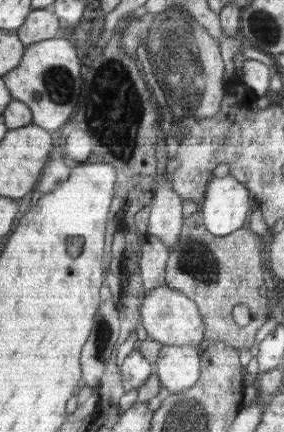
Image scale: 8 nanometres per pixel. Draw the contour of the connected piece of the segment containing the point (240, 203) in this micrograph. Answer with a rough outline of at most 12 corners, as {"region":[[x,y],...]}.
{"region":[[232,173],[215,176],[203,206],[219,236],[247,227],[252,190]]}

